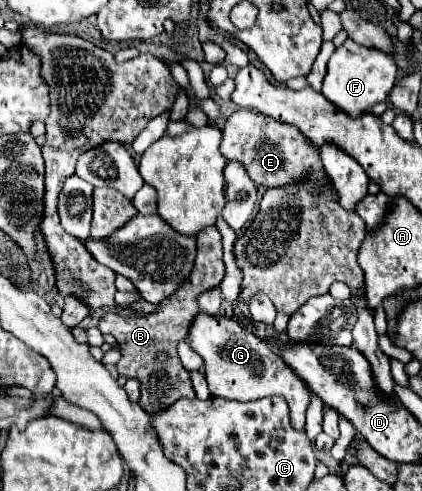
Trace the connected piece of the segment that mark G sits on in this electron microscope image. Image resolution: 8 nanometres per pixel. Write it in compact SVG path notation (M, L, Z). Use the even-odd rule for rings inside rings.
M199 310L195 320L191 322L191 334L187 336L187 342L203 358L205 378L213 398L249 402L263 396L283 396L291 408L291 426L295 430L303 430L311 392L307 384L303 384L303 380L295 376L295 372L283 362L281 356L271 350L265 340L257 338L251 330L229 318L211 316Z

